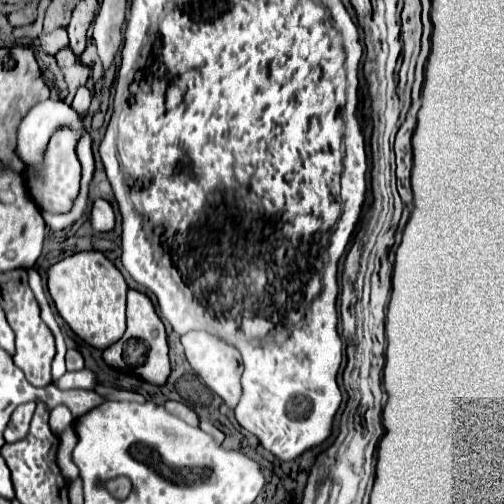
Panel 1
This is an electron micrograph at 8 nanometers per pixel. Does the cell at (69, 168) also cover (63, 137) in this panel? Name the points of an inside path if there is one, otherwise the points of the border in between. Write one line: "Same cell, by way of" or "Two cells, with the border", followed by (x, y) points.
Same cell, by way of (64, 153)

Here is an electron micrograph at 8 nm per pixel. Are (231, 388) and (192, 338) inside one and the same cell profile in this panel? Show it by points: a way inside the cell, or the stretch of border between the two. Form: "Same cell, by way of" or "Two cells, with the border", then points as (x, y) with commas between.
Same cell, by way of (216, 363)

